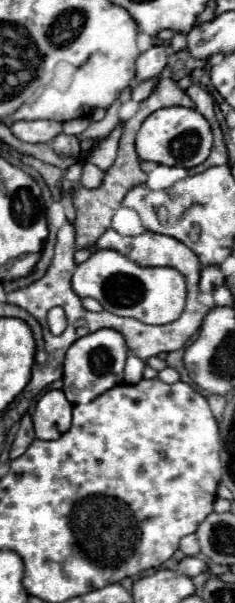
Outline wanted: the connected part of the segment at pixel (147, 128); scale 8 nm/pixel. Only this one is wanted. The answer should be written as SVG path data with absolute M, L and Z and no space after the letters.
M169 106L145 118L145 122L137 132L135 146L141 160L151 160L165 166L193 168L193 166L199 166L209 156L213 146L213 134L211 134L209 122L195 108Z

